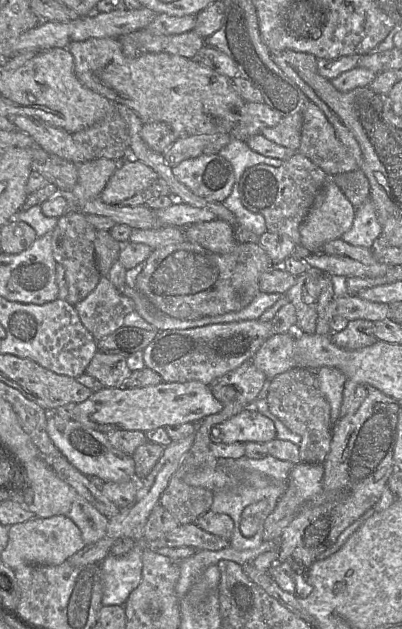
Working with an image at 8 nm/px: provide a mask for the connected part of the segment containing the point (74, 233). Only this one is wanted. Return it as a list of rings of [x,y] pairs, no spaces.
[[[67,211],[58,218],[58,223],[52,231],[53,257],[65,269],[68,288],[66,301],[73,306],[88,296],[102,277],[95,260],[96,232],[97,230],[86,219],[86,215],[80,211]]]

